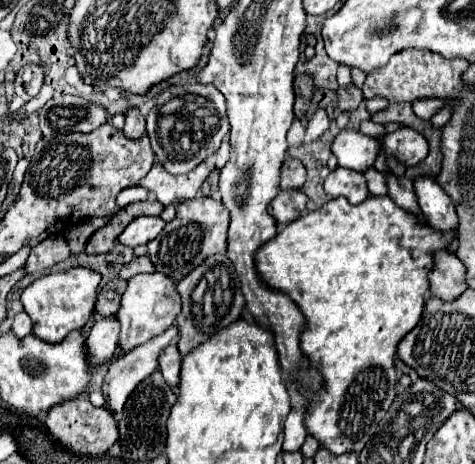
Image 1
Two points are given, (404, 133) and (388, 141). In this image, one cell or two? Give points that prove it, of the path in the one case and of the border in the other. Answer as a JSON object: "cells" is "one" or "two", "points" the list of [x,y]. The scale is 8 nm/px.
{"cells":"one","points":[[393,137]]}

